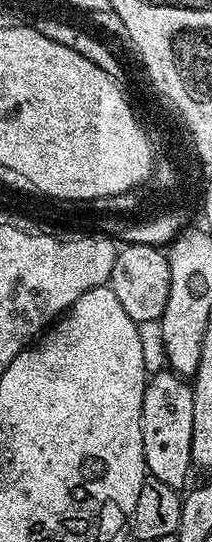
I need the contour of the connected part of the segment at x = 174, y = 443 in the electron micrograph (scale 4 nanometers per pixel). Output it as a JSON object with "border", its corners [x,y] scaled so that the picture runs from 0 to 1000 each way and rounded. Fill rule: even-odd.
{"border":[[[788,679],[698,696],[675,732],[665,812],[698,876],[759,886],[759,893],[863,900],[882,889],[882,873],[910,867],[910,712],[877,696]]]}

